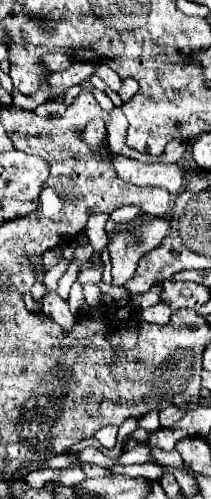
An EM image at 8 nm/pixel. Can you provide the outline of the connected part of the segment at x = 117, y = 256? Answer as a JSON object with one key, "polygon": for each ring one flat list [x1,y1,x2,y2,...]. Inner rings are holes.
{"polygon":[[150,218,144,224,136,224,124,230,116,230,106,244,106,250,110,254,112,262,112,286,122,286,126,280,130,280,138,268,138,262,144,254,160,246,160,242,170,234,170,218]]}

